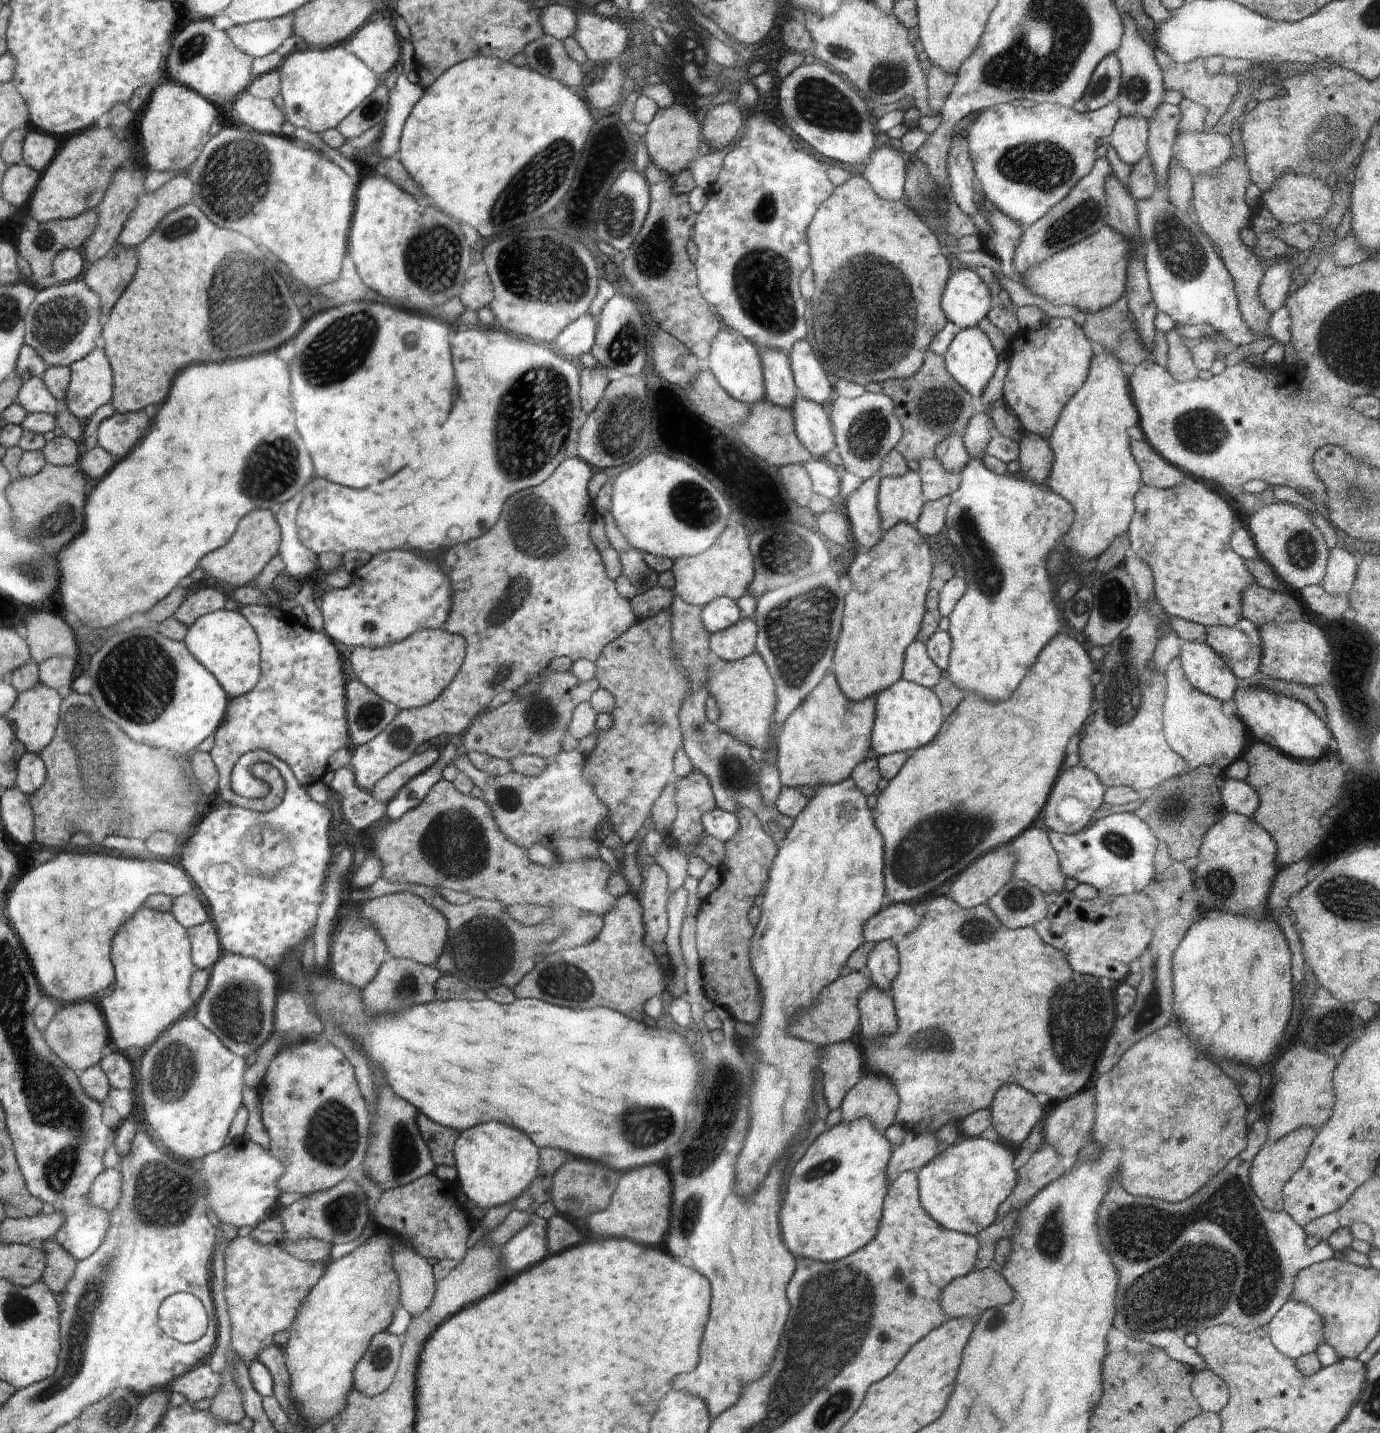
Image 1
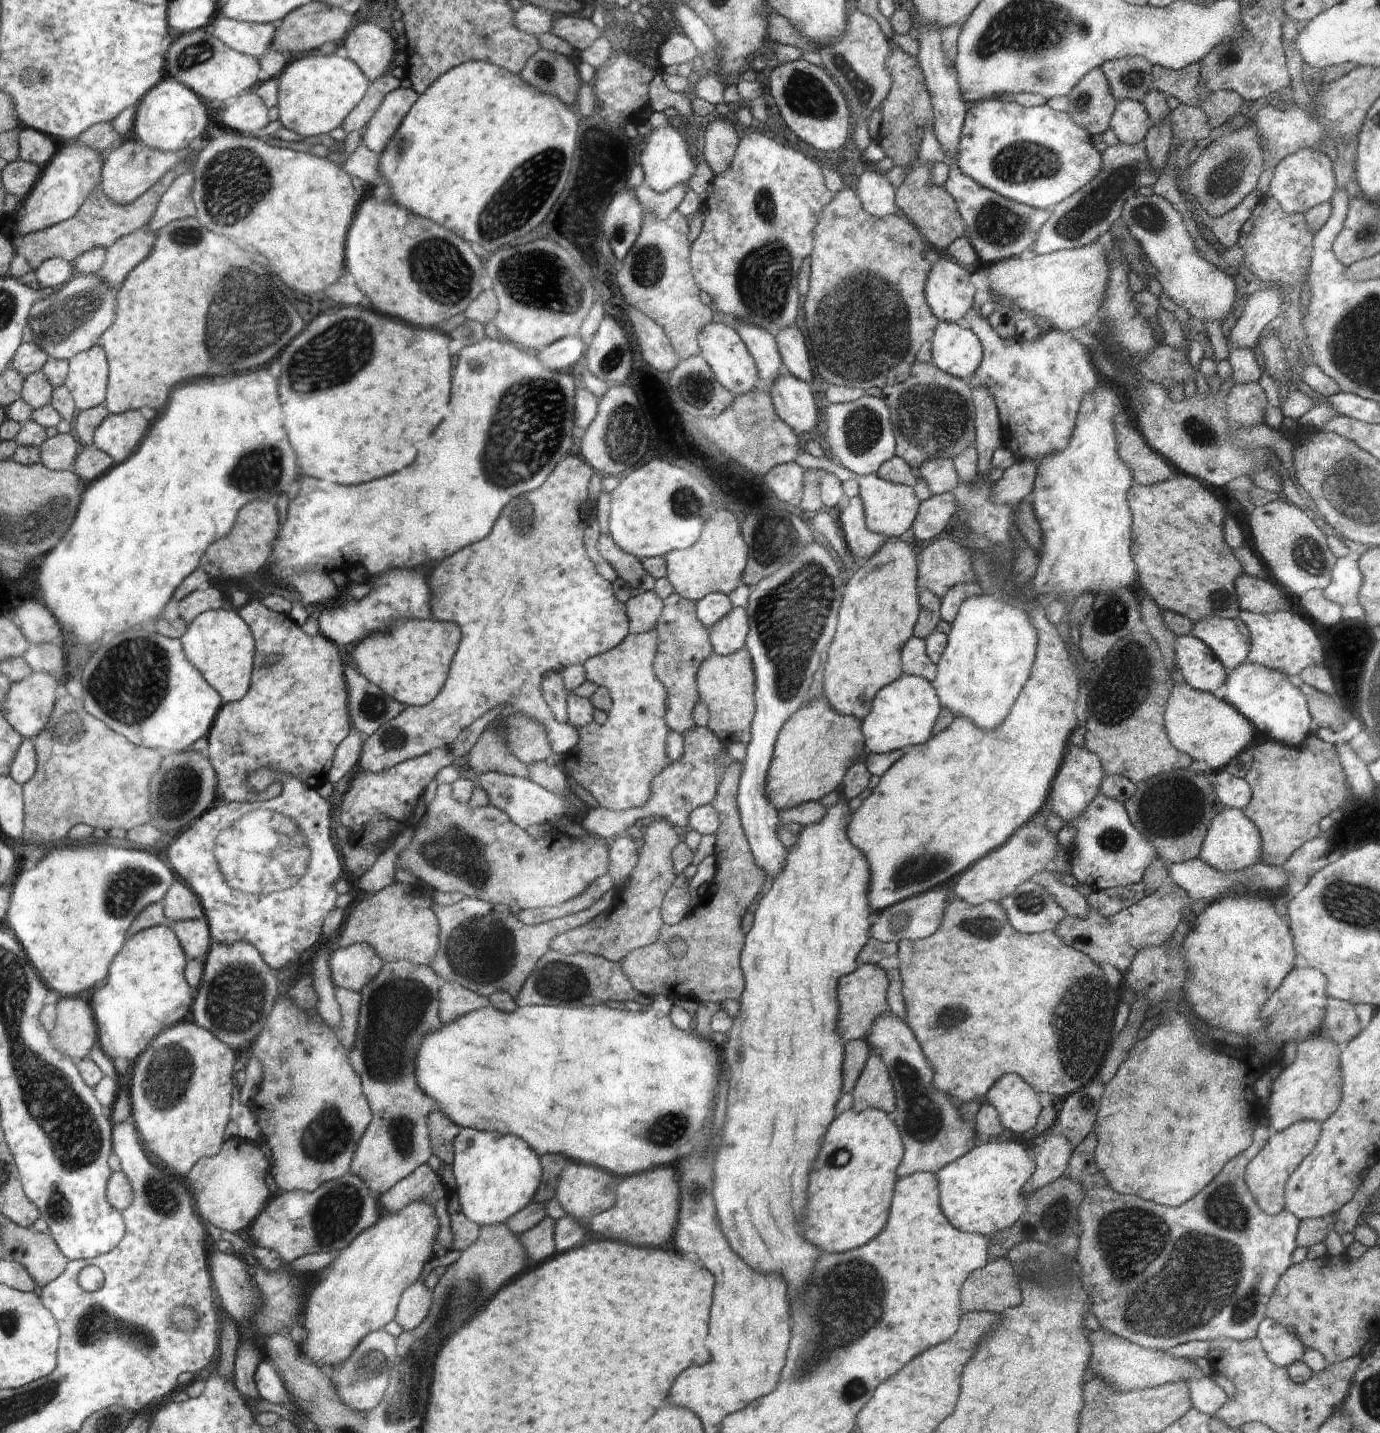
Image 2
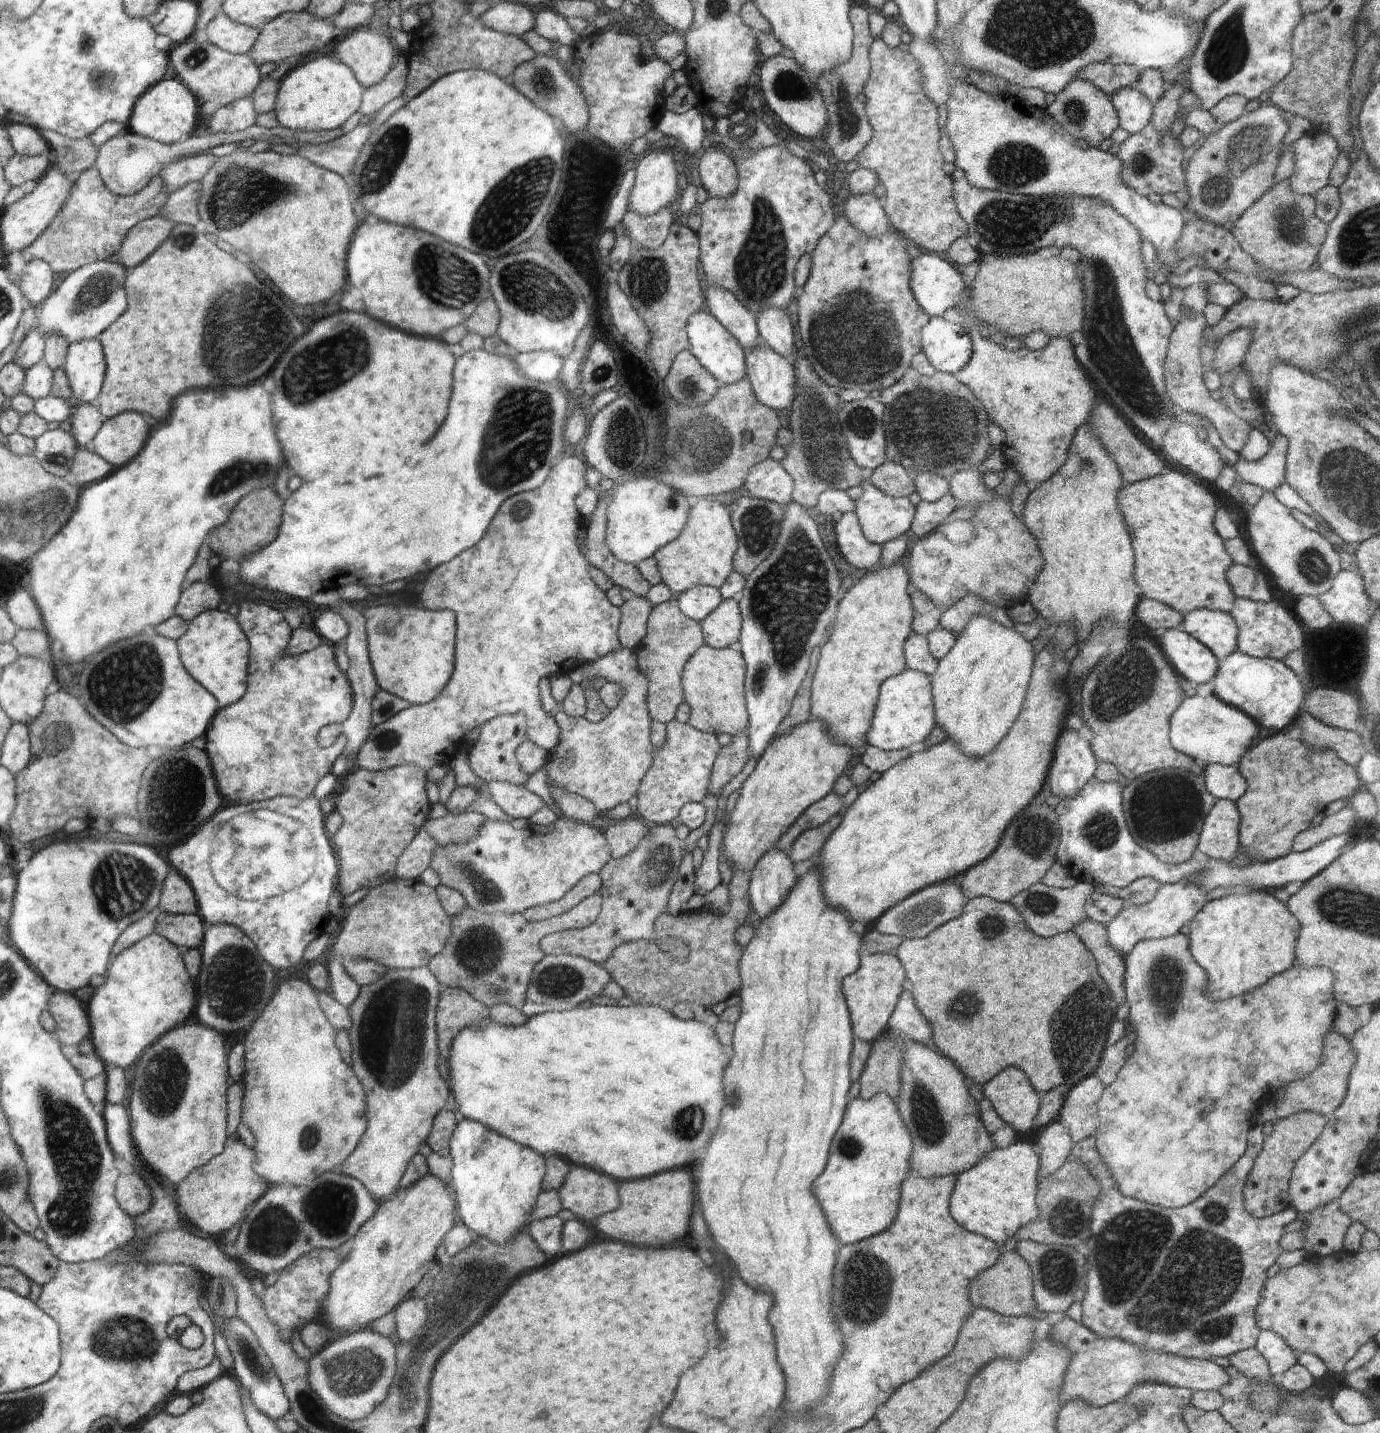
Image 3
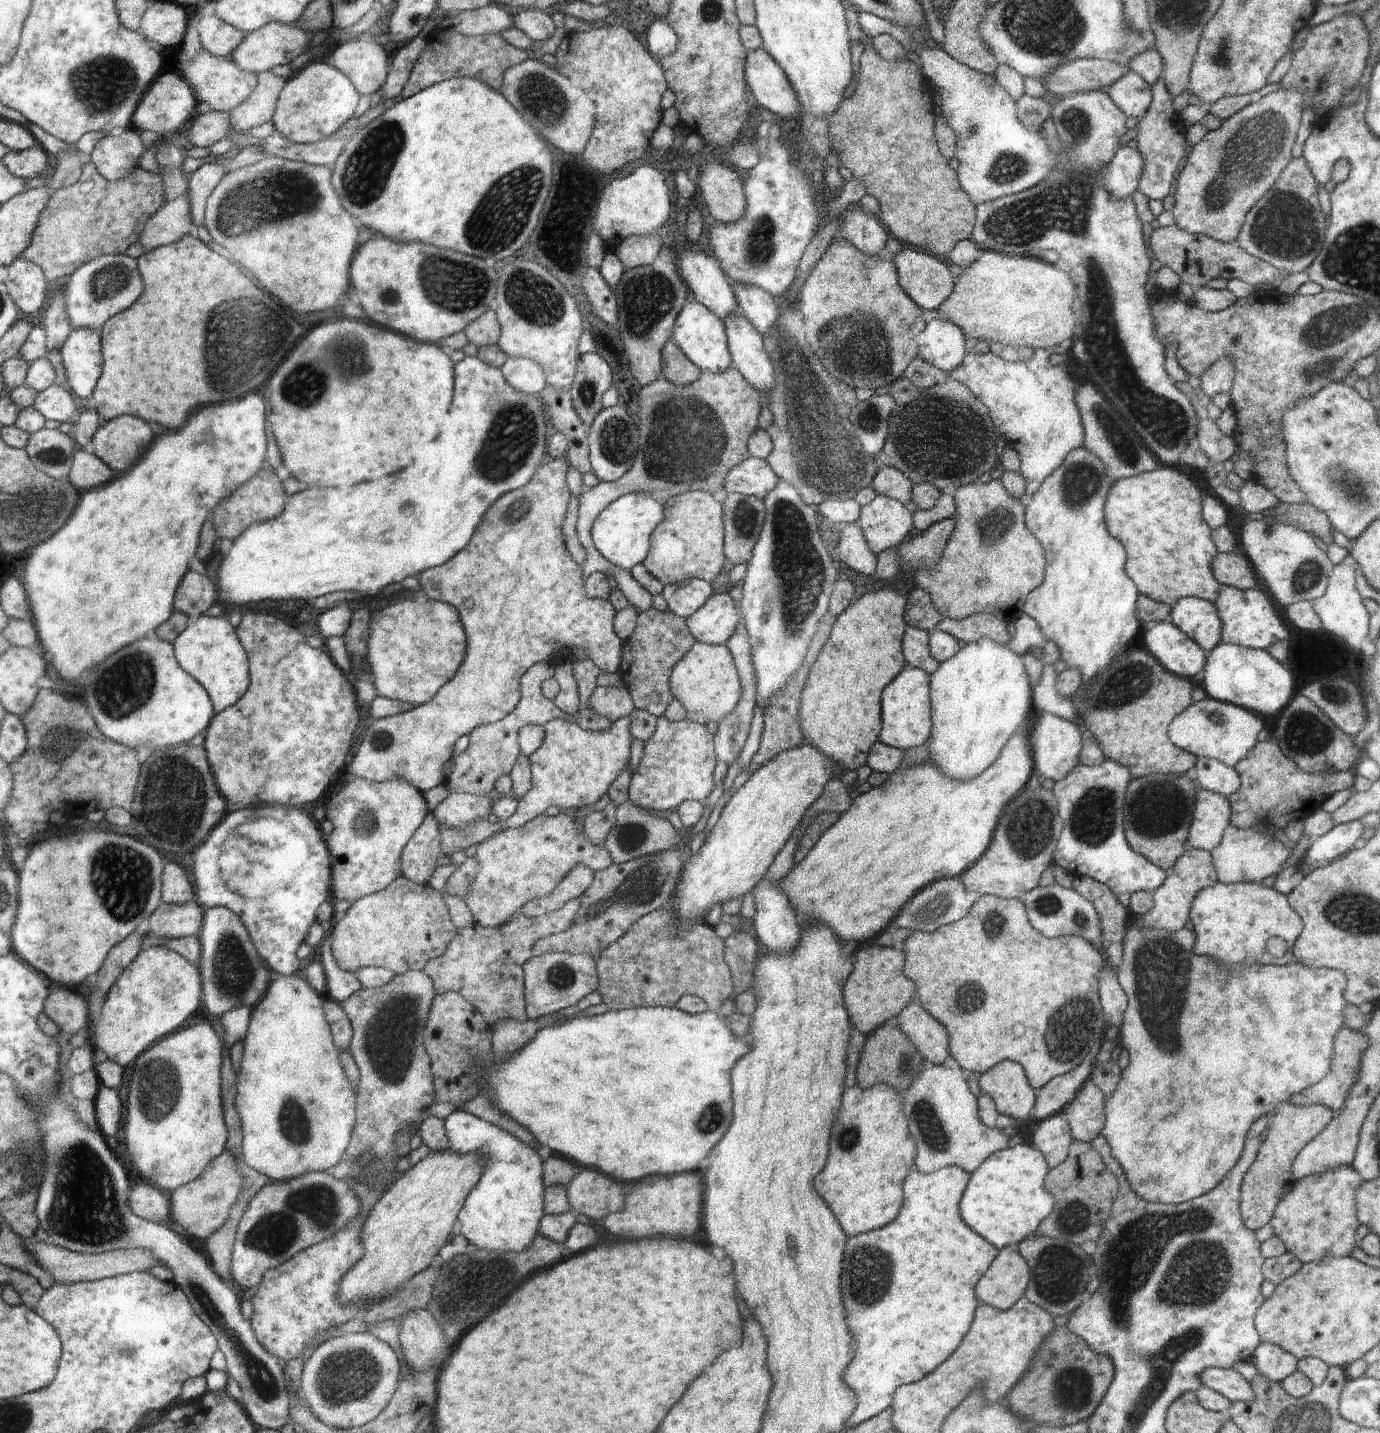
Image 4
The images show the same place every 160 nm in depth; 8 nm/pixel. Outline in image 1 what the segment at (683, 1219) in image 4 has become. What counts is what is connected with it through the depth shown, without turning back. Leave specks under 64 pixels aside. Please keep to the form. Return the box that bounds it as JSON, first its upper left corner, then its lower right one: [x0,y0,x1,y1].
[588,1164,674,1246]

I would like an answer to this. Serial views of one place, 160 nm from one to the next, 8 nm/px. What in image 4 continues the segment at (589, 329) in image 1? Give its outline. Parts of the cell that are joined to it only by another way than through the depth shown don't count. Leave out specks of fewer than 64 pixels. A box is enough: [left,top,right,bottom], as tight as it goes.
[501,357,546,396]

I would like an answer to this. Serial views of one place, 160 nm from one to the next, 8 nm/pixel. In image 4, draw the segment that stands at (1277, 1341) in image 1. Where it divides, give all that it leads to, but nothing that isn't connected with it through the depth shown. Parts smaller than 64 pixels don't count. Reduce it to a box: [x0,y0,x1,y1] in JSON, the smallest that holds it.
[1250,1343,1297,1383]

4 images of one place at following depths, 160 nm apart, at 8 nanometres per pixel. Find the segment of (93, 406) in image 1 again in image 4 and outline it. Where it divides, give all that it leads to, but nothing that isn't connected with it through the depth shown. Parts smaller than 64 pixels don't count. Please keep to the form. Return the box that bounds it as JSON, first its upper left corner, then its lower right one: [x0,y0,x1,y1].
[61,328,102,398]

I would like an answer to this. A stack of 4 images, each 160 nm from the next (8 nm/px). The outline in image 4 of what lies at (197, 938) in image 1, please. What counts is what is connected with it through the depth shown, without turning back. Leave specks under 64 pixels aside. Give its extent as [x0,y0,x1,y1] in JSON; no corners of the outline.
[148,900,202,939]

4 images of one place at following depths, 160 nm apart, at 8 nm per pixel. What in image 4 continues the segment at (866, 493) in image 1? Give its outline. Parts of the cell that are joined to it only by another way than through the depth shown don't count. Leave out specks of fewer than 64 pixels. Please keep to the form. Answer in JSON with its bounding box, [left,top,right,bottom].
[836,523,877,575]

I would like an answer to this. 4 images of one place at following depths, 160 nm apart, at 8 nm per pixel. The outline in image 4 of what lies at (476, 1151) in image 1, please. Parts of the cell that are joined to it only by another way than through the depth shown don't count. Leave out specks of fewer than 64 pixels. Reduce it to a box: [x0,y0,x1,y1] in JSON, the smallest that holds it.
[445,1109,545,1251]

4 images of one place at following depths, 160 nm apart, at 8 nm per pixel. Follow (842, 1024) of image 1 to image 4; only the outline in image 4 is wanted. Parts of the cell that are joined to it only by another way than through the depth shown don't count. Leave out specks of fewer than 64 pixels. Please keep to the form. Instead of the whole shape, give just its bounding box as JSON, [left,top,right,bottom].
[843,944,917,1036]

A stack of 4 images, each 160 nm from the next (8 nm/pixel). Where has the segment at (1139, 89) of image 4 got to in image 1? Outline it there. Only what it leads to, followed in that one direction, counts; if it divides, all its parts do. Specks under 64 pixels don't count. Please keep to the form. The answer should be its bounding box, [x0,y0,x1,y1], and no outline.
[1109,116,1148,166]

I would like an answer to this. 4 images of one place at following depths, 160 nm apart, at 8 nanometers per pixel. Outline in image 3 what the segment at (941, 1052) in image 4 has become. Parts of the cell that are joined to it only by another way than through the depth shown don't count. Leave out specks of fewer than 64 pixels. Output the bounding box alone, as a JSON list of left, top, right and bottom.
[890,982,934,1049]

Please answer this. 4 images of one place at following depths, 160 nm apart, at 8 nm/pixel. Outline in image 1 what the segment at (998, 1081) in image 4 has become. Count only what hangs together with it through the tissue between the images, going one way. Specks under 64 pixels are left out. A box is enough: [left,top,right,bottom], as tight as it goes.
[988,1083,1043,1144]

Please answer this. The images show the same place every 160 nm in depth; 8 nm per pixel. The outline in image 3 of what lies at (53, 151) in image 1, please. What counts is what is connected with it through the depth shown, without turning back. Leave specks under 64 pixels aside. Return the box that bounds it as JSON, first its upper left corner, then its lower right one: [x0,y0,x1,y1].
[6,122,50,156]

